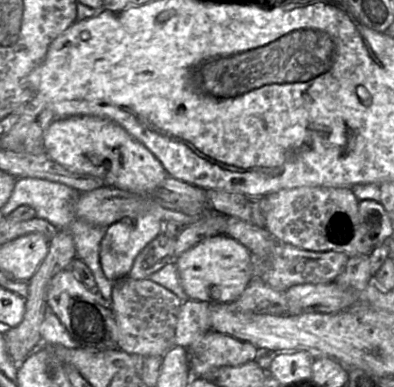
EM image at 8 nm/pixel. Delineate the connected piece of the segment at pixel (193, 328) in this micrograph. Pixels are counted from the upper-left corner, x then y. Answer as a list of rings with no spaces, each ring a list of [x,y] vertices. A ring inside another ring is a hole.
[[[195,300],[182,303],[174,336],[174,346],[187,348],[211,330],[210,304]]]

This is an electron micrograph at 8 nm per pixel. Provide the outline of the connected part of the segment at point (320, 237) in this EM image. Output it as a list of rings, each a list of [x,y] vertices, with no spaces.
[[[301,186],[261,197],[265,229],[278,241],[315,251],[343,252],[349,258],[369,255],[376,248],[362,234],[359,200],[351,188]]]

